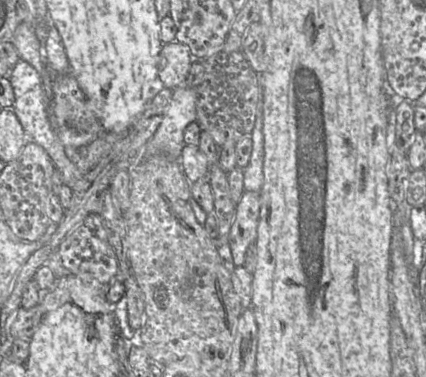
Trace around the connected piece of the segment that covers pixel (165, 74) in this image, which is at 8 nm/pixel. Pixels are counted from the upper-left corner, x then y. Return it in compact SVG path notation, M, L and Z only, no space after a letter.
M177 41L164 44L160 52L158 70L158 78L164 87L175 89L182 86L193 59L184 44Z

